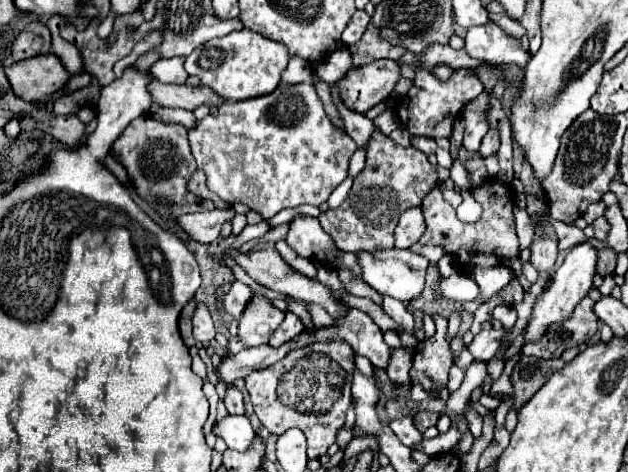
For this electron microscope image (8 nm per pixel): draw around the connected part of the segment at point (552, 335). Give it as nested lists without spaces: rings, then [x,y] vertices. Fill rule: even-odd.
[[[582,298],[580,304],[574,308],[574,314],[566,322],[560,322],[558,326],[550,326],[550,330],[546,330],[546,334],[538,342],[526,342],[522,346],[522,354],[526,354],[526,356],[538,356],[538,358],[560,358],[560,354],[566,348],[580,346],[582,342],[586,342],[588,338],[592,338],[596,334],[596,330],[598,330],[598,318],[594,316],[592,306],[594,306],[594,300]]]

